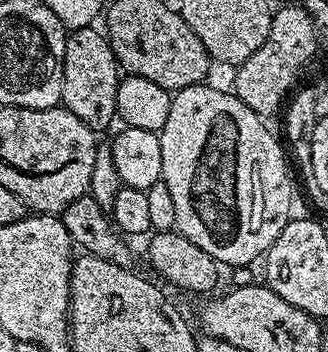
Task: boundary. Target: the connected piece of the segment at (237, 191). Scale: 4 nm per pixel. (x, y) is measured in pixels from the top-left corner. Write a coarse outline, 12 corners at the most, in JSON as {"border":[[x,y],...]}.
{"border":[[233,92],[171,97],[176,229],[223,267],[292,215],[283,143]]}

